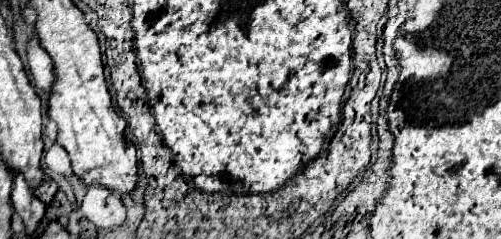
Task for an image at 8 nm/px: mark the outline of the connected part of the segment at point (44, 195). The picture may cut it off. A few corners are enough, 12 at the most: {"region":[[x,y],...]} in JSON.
{"region":[[43,180],[33,194],[49,206],[57,194],[57,184]]}

